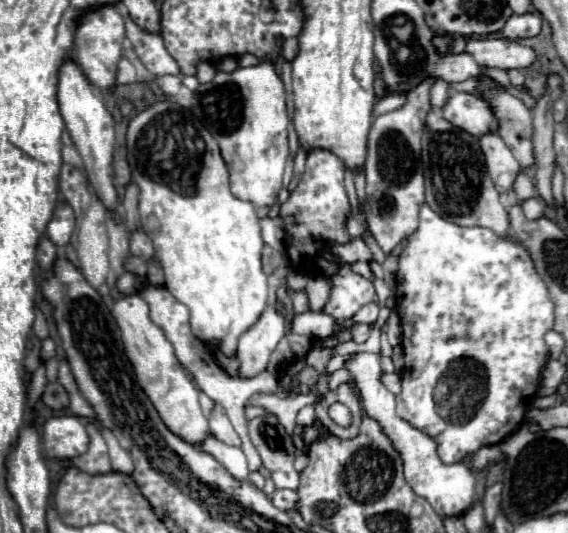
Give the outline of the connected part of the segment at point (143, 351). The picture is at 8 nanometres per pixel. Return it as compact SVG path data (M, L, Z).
M138 294L124 296L124 298L116 300L116 304L112 308L112 316L122 332L124 352L134 368L136 380L142 386L142 390L146 390L146 396L154 402L154 408L158 410L160 418L166 422L166 426L174 434L178 434L186 442L200 444L202 438L208 436L208 420L202 414L202 408L198 402L198 390L196 390L194 382L188 380L186 370L178 362L174 348L168 342L168 338L164 336L162 328L152 322L148 304Z

